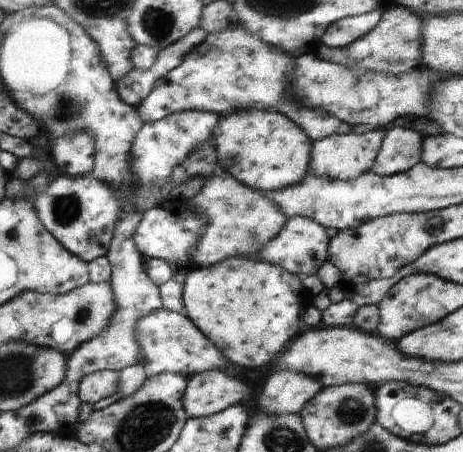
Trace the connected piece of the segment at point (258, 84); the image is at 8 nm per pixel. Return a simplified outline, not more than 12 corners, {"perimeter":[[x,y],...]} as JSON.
{"perimeter":[[243,27],[207,34],[135,108],[285,114],[312,139],[352,126],[295,95],[294,55]]}

